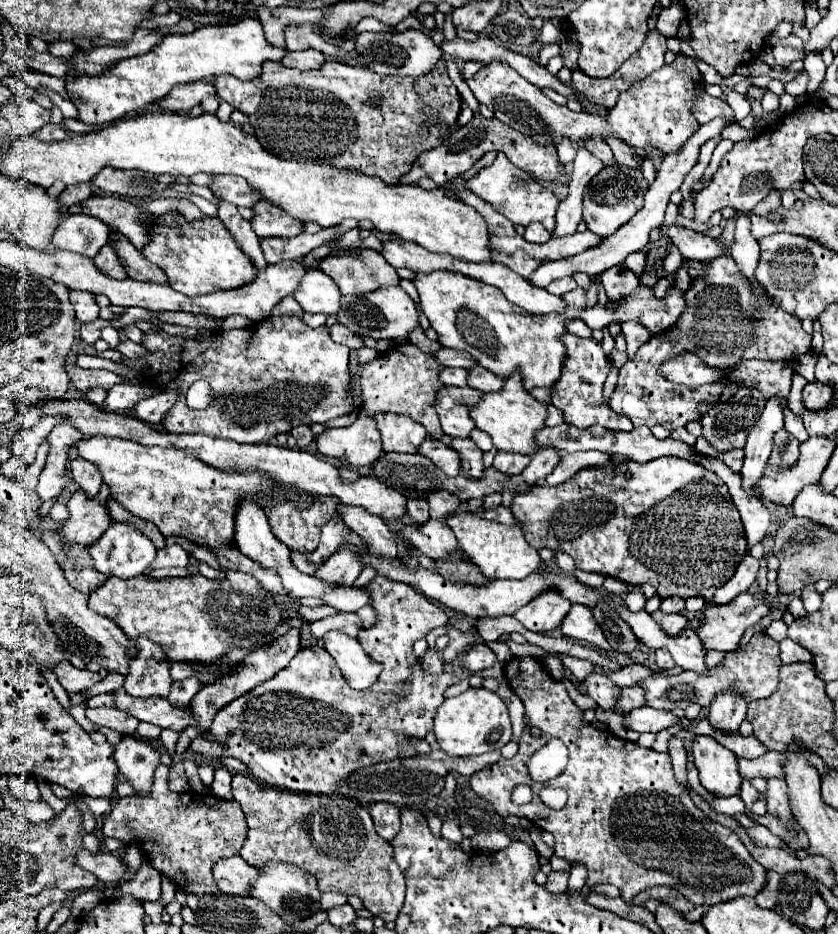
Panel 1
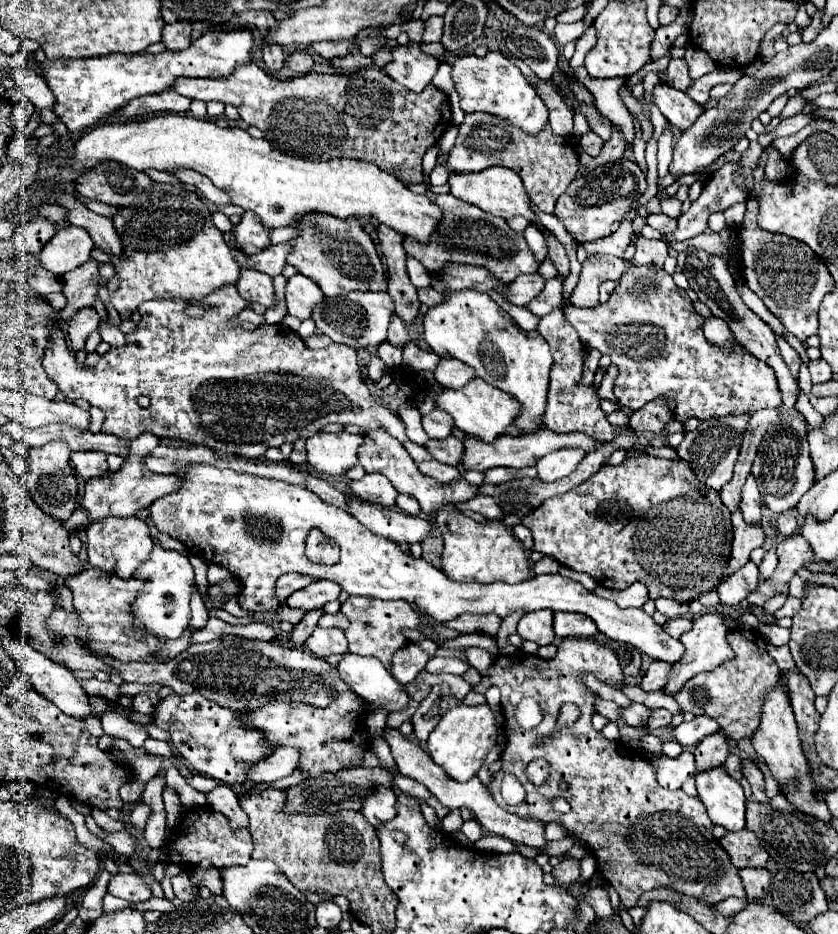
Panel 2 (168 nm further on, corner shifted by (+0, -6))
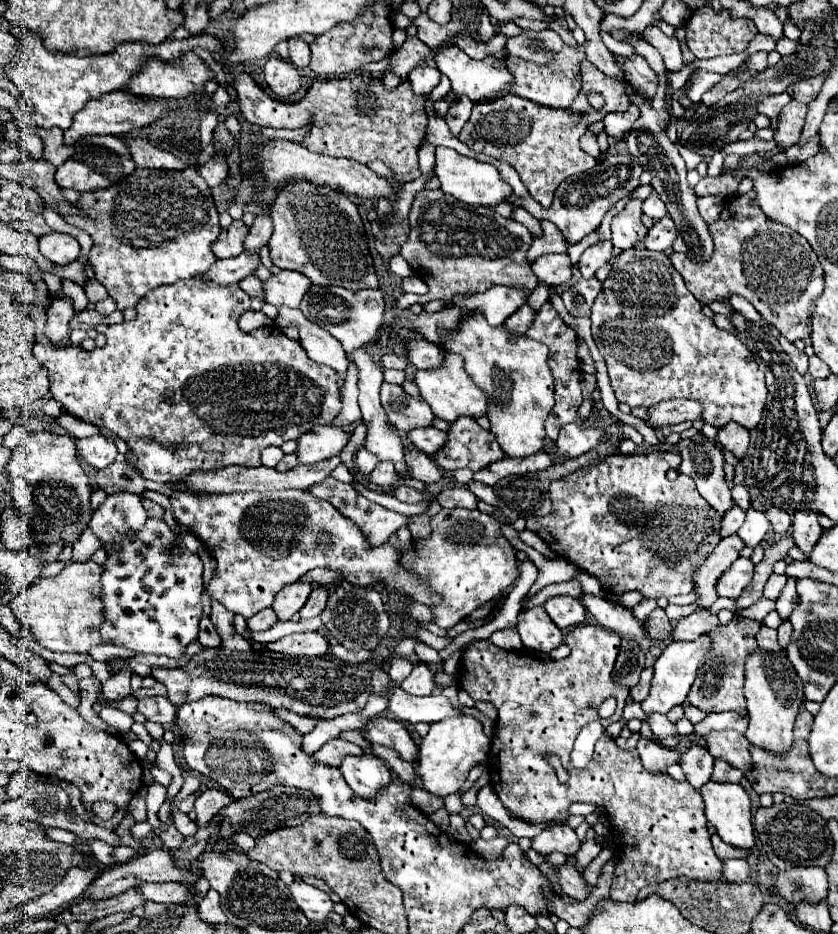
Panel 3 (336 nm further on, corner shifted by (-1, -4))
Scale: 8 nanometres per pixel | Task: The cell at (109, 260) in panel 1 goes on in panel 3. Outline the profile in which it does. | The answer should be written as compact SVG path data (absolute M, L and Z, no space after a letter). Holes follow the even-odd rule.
M60 298L52 302L52 306L46 312L46 326L44 326L44 336L48 338L48 342L58 346L64 338L68 338L70 334L68 322L72 320L72 316L74 316L72 302Z

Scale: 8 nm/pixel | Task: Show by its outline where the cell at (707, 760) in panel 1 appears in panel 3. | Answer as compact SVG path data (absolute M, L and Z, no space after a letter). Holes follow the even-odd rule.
M708 782L702 788L702 798L706 802L706 818L716 828L718 836L742 850L754 848L754 828L752 828L752 810L750 810L750 798L746 790L740 784L726 784L726 782Z

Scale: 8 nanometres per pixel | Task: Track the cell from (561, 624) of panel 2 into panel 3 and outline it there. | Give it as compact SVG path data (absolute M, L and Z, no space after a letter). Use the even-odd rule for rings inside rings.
M552 596L544 602L544 610L552 618L552 622L562 630L584 622L584 606L574 596Z

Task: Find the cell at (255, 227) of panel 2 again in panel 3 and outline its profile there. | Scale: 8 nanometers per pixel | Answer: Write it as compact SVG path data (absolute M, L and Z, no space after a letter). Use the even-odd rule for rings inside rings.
M232 220L232 224L224 228L220 232L220 238L216 238L216 242L212 244L212 252L216 254L216 258L234 258L242 254L244 252L242 242L248 232L250 228L242 220Z

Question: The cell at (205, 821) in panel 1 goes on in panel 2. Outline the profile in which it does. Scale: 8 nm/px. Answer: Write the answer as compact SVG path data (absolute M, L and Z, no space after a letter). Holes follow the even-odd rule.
M211 806L187 808L175 830L175 834L165 842L165 850L171 854L171 864L177 864L185 870L199 866L201 860L211 860L217 866L229 864L247 864L251 860L253 844L249 828L231 828L231 822L225 814L215 812Z

